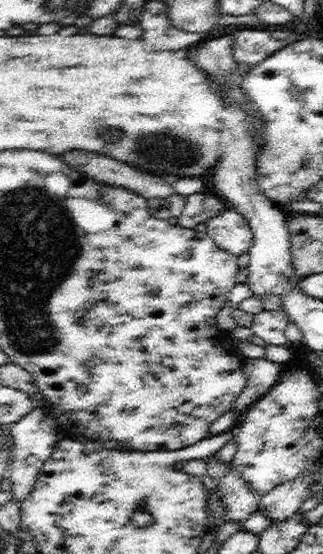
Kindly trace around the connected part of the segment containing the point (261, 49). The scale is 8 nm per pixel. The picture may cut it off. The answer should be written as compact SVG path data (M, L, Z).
M241 30L236 35L235 55L239 62L258 65L274 56L279 50L290 46L295 38L278 38L267 30Z

